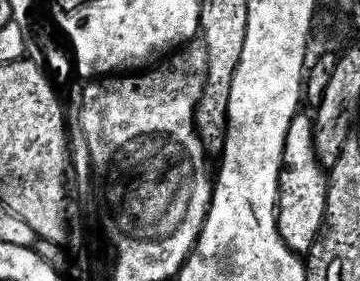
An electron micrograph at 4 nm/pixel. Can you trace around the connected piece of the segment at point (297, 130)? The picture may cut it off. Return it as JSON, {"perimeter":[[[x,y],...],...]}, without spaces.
{"perimeter":[[[298,112],[289,126],[284,143],[284,169],[280,171],[281,191],[278,202],[278,230],[287,247],[305,254],[322,229],[327,205],[328,177],[315,156],[314,119]]]}

